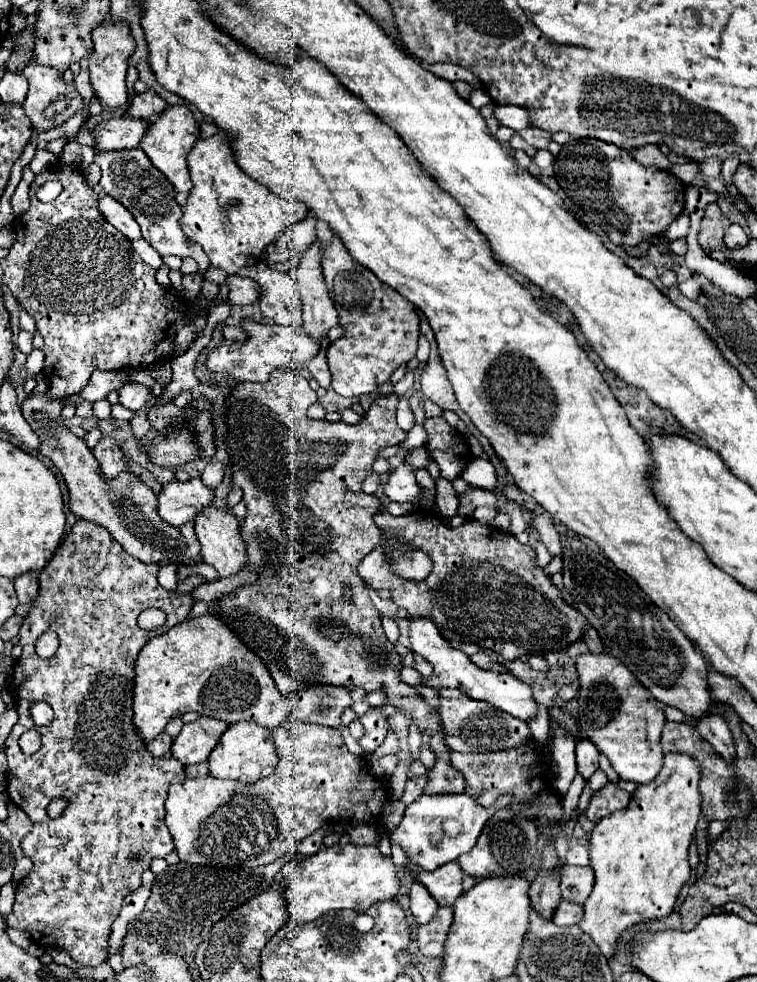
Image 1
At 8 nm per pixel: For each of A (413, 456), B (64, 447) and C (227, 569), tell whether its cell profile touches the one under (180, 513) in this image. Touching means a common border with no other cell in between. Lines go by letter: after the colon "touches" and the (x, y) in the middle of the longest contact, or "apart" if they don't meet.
A: apart
B: touches (164, 519)
C: touches (201, 511)

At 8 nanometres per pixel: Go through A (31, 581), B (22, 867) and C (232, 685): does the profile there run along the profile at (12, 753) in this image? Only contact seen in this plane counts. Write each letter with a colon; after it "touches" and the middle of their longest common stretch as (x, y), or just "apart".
A: touches (38, 587)
B: touches (29, 870)
C: touches (134, 677)

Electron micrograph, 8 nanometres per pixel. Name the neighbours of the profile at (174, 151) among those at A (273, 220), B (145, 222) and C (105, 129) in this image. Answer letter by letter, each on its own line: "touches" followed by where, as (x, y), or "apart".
A: touches (188, 167)
B: touches (157, 168)
C: touches (145, 134)

